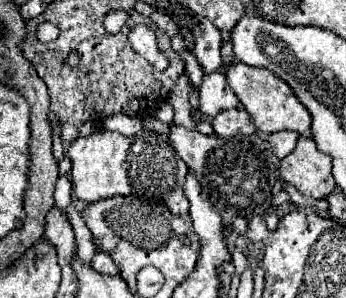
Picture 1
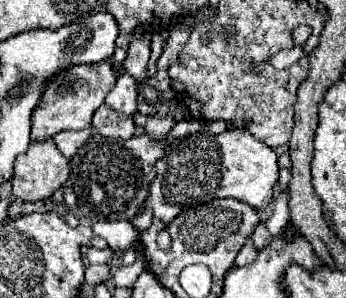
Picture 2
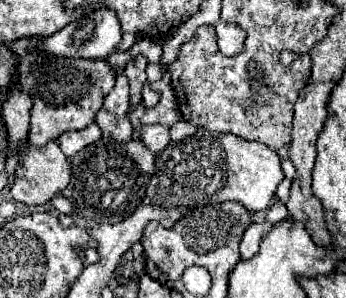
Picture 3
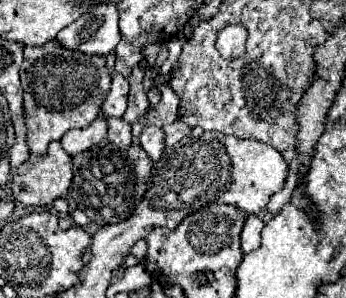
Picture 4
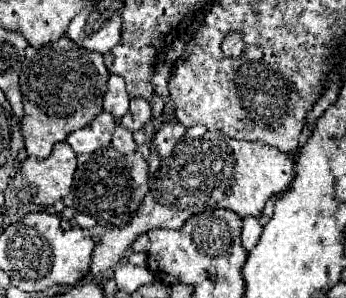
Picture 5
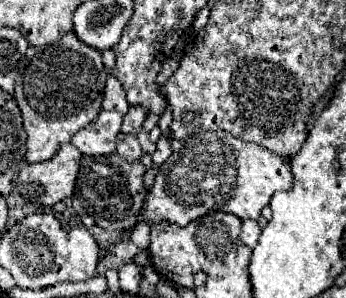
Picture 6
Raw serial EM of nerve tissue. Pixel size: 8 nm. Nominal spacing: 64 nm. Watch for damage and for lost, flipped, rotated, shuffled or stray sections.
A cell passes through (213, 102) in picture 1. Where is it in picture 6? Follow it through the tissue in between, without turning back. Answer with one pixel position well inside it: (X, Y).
(115, 98)

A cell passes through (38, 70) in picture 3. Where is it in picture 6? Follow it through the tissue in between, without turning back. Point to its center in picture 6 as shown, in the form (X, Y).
(61, 91)

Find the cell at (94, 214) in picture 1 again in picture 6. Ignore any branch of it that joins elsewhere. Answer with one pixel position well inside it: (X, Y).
(212, 243)

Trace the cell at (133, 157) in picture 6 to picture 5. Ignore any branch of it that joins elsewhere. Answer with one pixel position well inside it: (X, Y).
(124, 141)

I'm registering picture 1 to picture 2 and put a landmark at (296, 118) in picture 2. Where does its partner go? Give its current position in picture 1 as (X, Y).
(49, 118)

